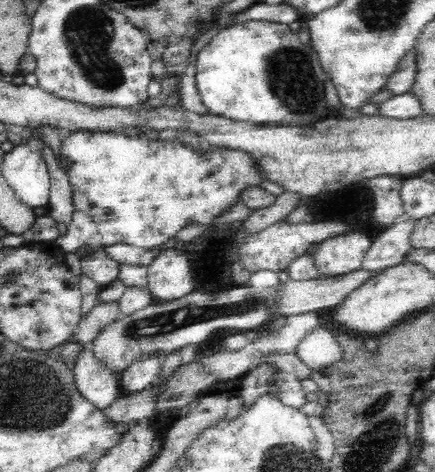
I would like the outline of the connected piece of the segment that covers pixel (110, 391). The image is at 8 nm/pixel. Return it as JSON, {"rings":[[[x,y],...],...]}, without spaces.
{"rings":[[[84,348],[72,366],[75,385],[81,396],[94,407],[105,410],[122,393],[118,373],[101,364],[93,350]]]}

